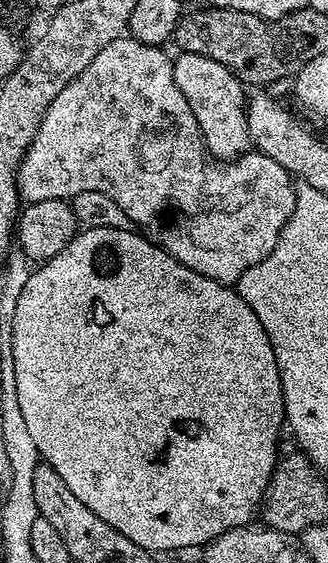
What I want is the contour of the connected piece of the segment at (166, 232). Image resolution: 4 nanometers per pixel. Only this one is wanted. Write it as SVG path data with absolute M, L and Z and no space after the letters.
M130 35L113 39L109 47L102 49L97 59L93 59L93 63L89 63L89 67L85 67L85 71L81 71L81 75L77 75L77 79L73 79L73 83L69 83L65 91L57 95L57 99L53 99L49 111L45 111L45 119L41 119L41 127L19 165L19 195L24 202L30 203L45 199L67 201L74 199L81 191L101 191L101 195L109 195L109 199L113 199L113 203L117 203L117 207L125 211L128 222L138 227L143 236L151 240L151 244L161 246L185 267L222 285L234 286L241 279L241 275L249 271L249 267L262 263L273 251L273 247L277 247L277 239L285 223L289 223L289 215L293 215L296 182L291 173L281 167L281 163L273 163L273 159L258 151L248 151L241 159L216 159L208 153L201 127L193 115L193 107L189 107L185 95L181 95L181 87L177 87L175 63L172 54L167 54L167 51L157 45L141 43Z

